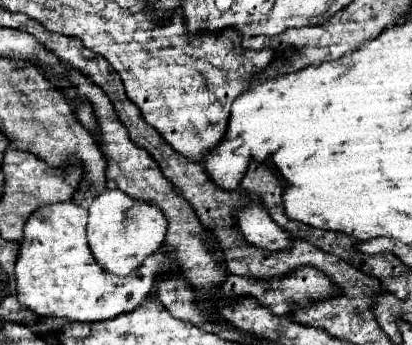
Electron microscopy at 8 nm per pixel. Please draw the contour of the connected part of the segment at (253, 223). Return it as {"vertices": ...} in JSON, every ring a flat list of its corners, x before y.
{"vertices":[[252,203,236,213,236,223,250,245,278,251,290,245,288,233,280,229,262,203]]}

